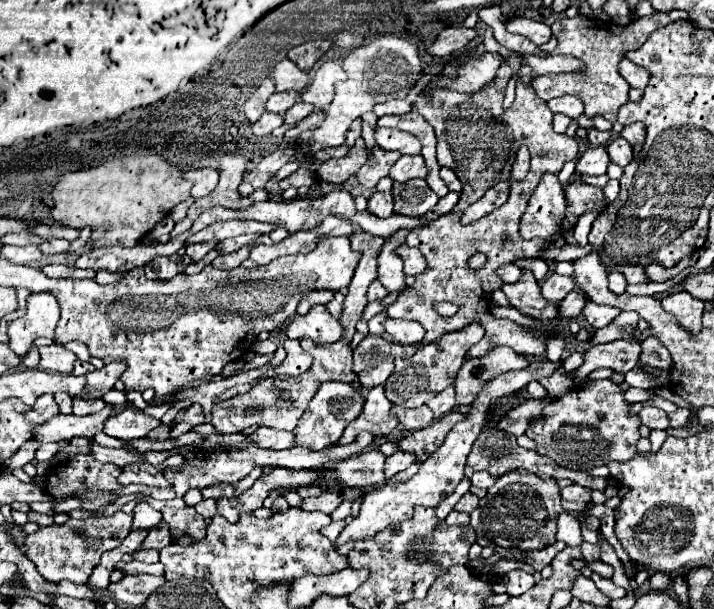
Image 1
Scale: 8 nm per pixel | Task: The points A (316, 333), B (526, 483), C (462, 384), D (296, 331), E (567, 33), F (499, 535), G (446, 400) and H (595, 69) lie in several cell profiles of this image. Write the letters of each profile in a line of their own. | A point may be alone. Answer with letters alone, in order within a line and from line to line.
A D
B F
C
E H
G

